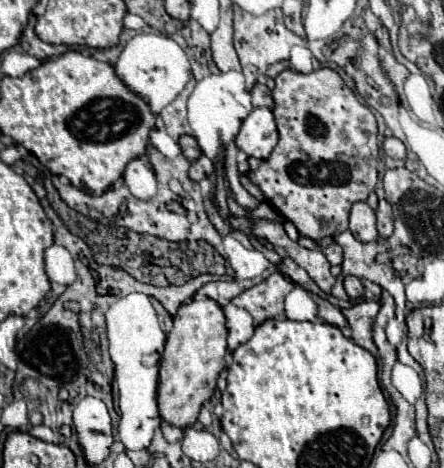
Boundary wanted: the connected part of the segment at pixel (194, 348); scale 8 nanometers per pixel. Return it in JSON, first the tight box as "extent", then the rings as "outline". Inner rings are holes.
{"extent":[157,298,227,428],"outline":[[[209,298],[189,300],[173,318],[173,330],[167,336],[159,364],[157,408],[163,422],[175,428],[189,428],[197,422],[201,406],[213,396],[219,372],[225,366],[227,330],[223,308]]]}

